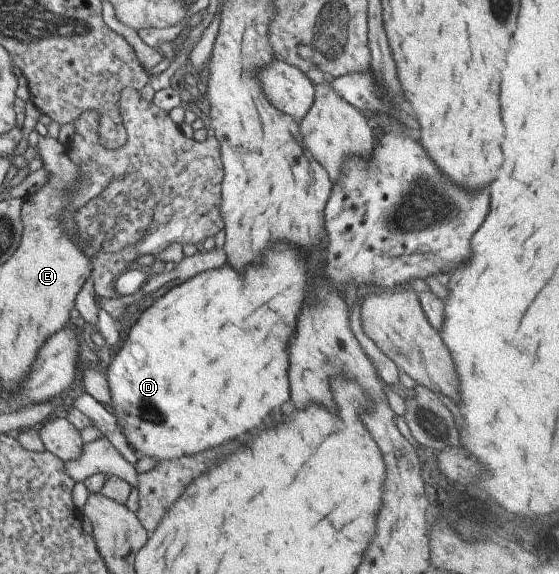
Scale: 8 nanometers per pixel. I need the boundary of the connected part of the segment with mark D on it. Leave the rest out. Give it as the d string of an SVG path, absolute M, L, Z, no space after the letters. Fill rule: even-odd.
M275 244L261 254L261 262L247 264L239 274L226 262L221 266L194 274L191 278L172 286L147 306L131 325L129 332L112 357L106 358L101 365L110 390L113 416L117 419L126 441L134 448L138 458L151 457L157 462L167 462L183 455L194 455L207 448L215 448L251 428L257 428L265 414L289 400L287 388L287 338L295 332L295 322L303 304L303 298L311 284L311 270L307 268L307 256L289 244Z

